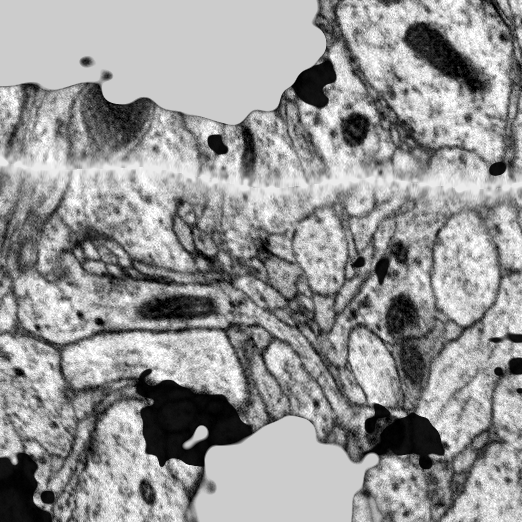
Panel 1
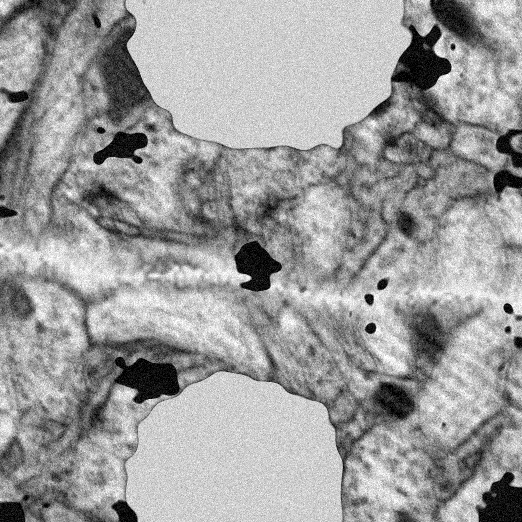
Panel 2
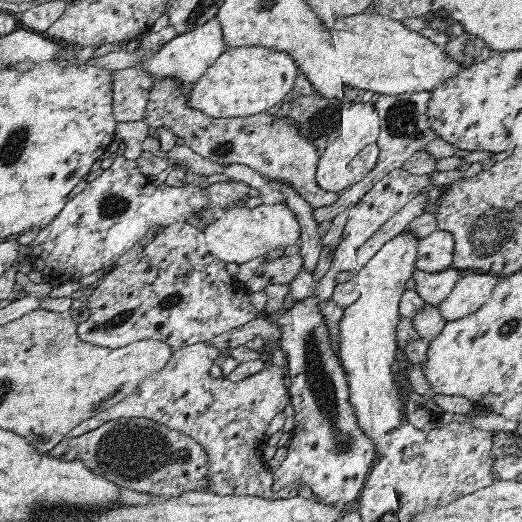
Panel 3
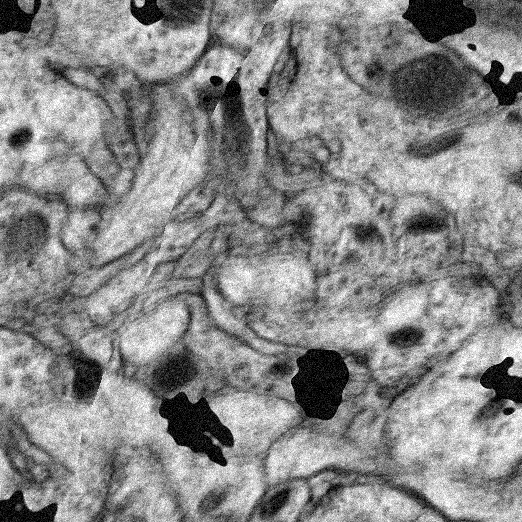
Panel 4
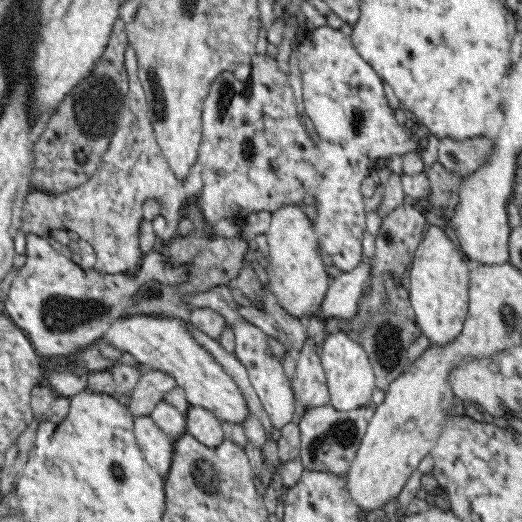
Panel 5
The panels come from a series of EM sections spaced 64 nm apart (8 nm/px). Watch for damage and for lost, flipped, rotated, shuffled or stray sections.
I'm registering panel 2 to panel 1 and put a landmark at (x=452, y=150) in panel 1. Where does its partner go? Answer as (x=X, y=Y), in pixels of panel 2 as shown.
(x=475, y=129)

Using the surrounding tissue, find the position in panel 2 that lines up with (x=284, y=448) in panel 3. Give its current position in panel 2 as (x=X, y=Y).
(x=97, y=217)

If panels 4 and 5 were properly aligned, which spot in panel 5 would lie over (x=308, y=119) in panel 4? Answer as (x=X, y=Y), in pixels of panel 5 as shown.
(x=125, y=229)

